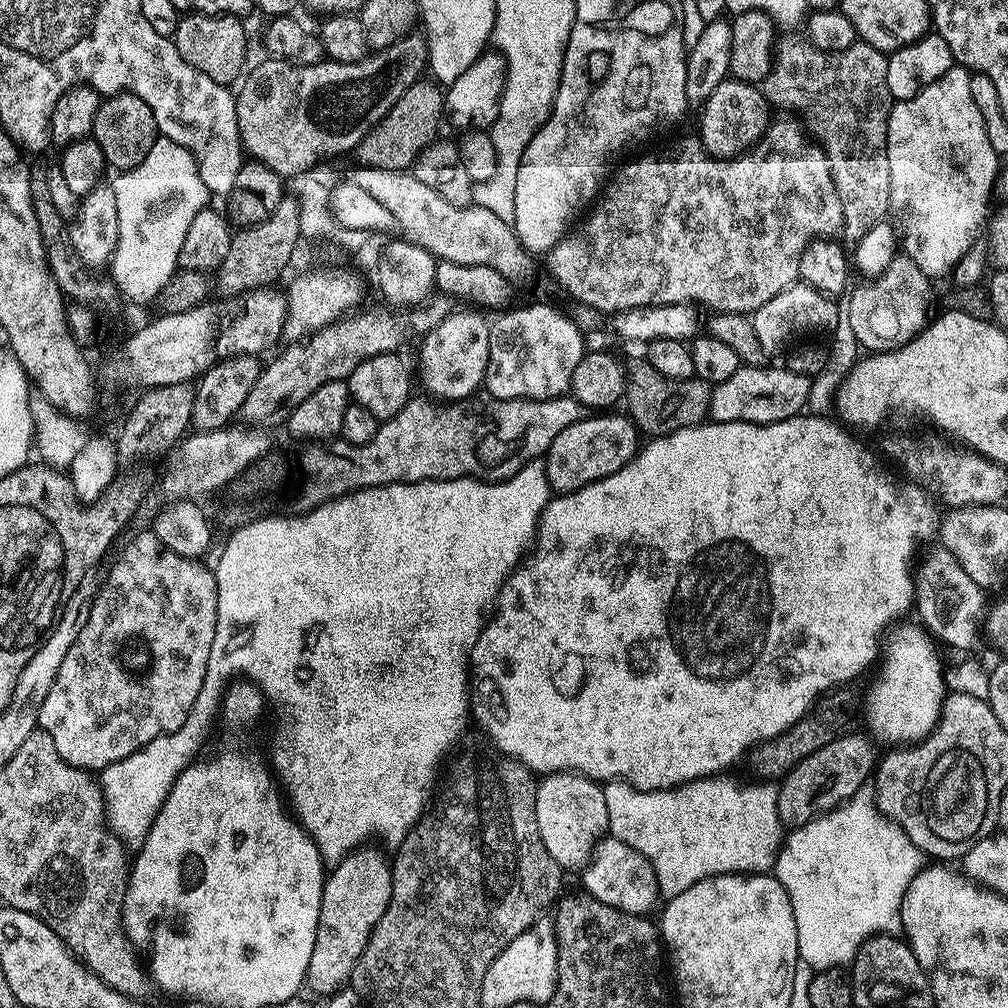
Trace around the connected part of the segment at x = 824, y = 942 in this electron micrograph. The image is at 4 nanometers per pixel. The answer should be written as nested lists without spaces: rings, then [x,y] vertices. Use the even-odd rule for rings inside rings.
[[[857,794],[850,800],[844,801],[839,808],[834,808],[830,812],[817,815],[816,819],[806,822],[800,828],[793,828],[784,837],[784,843],[780,845],[780,853],[776,859],[774,875],[780,881],[780,885],[786,890],[790,900],[790,906],[794,912],[794,922],[798,932],[798,950],[800,960],[810,965],[813,970],[822,968],[839,968],[851,965],[856,959],[856,954],[866,940],[877,934],[892,934],[900,928],[900,907],[904,892],[910,886],[910,882],[920,873],[922,867],[922,854],[910,842],[908,835],[881,816],[871,799],[868,800],[864,794]]]

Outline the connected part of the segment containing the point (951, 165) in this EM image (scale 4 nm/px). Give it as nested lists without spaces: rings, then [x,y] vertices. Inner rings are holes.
[[[954,66],[950,70],[946,70],[946,74],[942,74],[942,78],[938,78],[938,82],[926,86],[914,98],[893,103],[889,114],[890,212],[893,217],[896,215],[894,224],[898,229],[898,240],[902,245],[903,255],[912,259],[914,266],[918,266],[918,270],[922,270],[930,278],[942,275],[945,277],[948,273],[951,273],[952,269],[956,267],[956,263],[970,250],[970,246],[974,246],[981,239],[982,233],[986,228],[986,221],[990,216],[988,199],[993,199],[996,187],[996,173],[1002,167],[1001,157],[997,156],[994,146],[990,146],[990,137],[986,134],[986,122],[982,122],[982,113],[978,111],[978,106],[974,103],[973,96],[970,95],[970,78],[972,75],[973,73],[969,69]]]

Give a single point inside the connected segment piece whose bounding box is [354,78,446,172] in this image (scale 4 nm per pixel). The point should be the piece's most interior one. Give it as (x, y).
(410, 126)

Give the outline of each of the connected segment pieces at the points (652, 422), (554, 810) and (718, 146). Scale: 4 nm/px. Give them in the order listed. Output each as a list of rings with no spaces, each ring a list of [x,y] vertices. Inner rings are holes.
[[[640,358],[626,368],[626,404],[632,407],[631,415],[635,417],[634,423],[641,433],[645,432],[645,437],[655,438],[657,436],[669,436],[674,429],[692,428],[696,424],[705,423],[709,419],[710,398],[712,397],[712,388],[705,380],[673,380],[666,379],[665,376],[658,374],[654,366],[650,366],[647,359]],[[667,420],[672,420],[672,425],[664,424]]]
[[[554,772],[545,775],[536,785],[536,821],[538,834],[554,862],[558,862],[561,869],[579,869],[589,859],[596,841],[608,832],[608,815],[606,814],[606,798],[603,787],[597,781],[575,772]]]
[[[735,78],[723,80],[714,86],[714,94],[710,94],[710,98],[699,109],[698,139],[712,156],[731,158],[747,153],[764,137],[770,123],[768,111],[770,105],[757,85]]]

